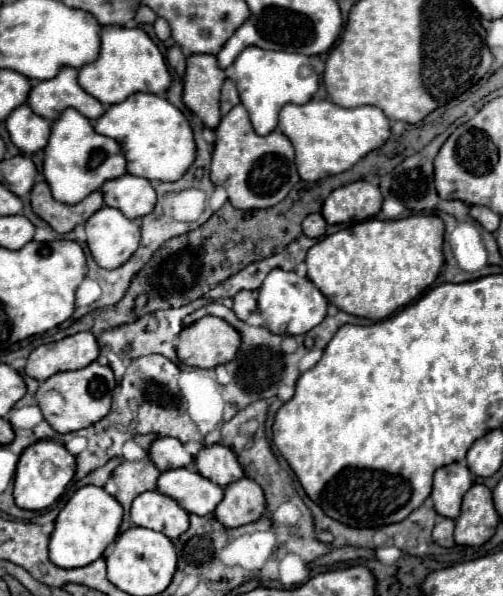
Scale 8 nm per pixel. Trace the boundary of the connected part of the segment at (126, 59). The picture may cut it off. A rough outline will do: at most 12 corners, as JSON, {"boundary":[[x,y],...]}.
{"boundary":[[101,27],[79,85],[103,105],[171,85],[165,59],[135,27]]}

